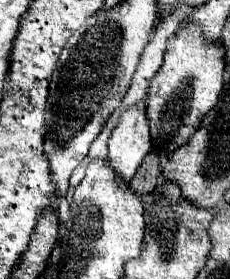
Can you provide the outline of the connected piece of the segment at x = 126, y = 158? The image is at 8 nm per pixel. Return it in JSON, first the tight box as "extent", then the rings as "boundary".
{"extent":[108,104,152,182],"boundary":[[[138,104],[124,112],[110,136],[108,164],[120,182],[130,182],[134,178],[142,160],[152,148],[144,112],[144,104]]]}

